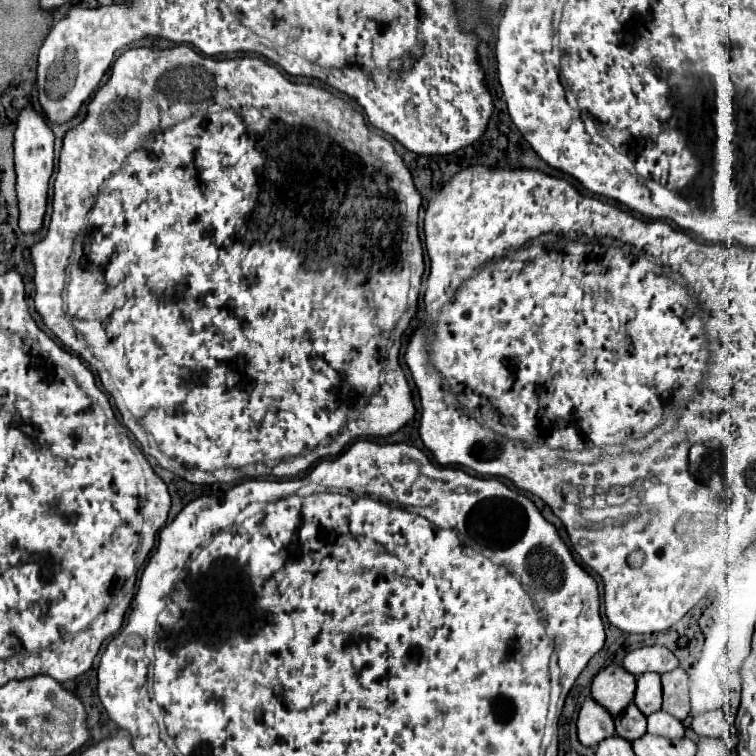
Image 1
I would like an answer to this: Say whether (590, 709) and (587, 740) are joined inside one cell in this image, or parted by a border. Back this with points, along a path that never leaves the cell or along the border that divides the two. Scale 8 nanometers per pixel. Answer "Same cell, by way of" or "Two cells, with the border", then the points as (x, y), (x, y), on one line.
Same cell, by way of (584, 724)

